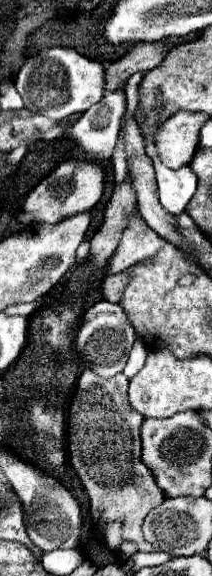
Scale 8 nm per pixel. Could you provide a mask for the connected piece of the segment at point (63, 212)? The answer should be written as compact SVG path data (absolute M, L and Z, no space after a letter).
M68 159L30 191L24 203L24 211L32 213L34 221L38 223L58 223L70 215L90 211L92 207L96 207L104 195L104 181L106 173L98 161Z

